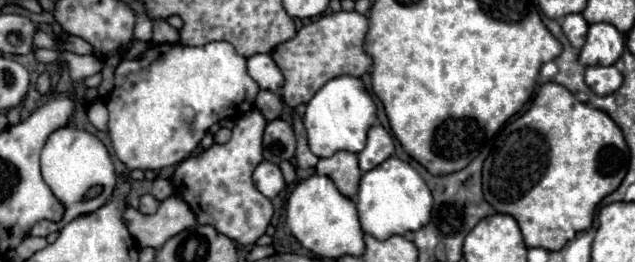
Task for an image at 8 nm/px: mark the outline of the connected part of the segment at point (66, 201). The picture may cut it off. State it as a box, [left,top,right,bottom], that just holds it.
[28,127,116,237]

